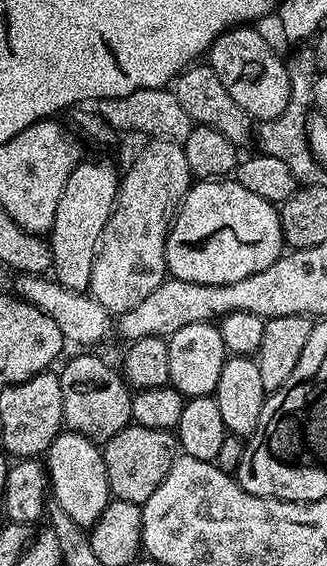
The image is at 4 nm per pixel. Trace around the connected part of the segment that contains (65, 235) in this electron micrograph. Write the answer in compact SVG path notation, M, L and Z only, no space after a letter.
M84 159L69 175L61 191L61 199L57 199L57 211L49 234L53 277L65 287L76 291L90 290L97 243L115 206L120 180L120 170L115 170L111 161Z

